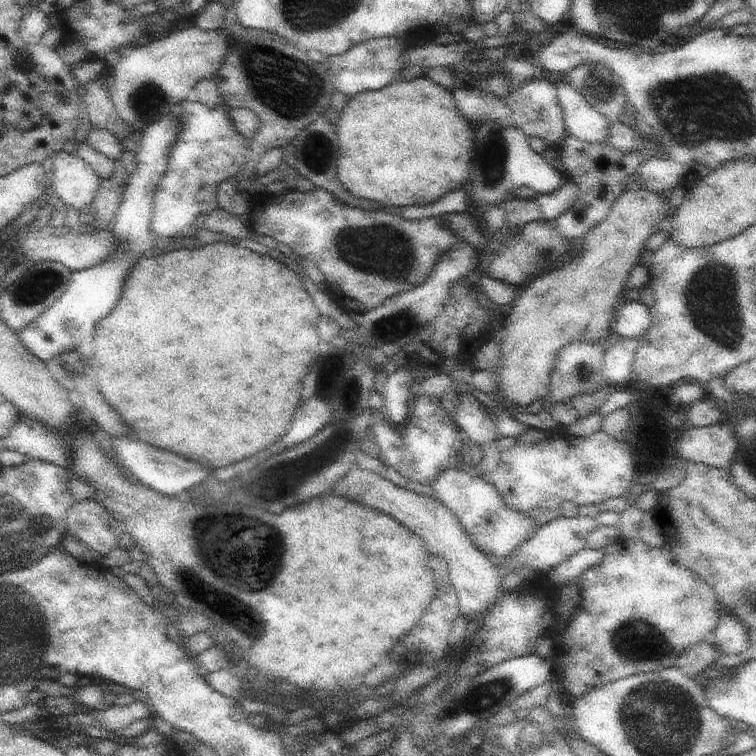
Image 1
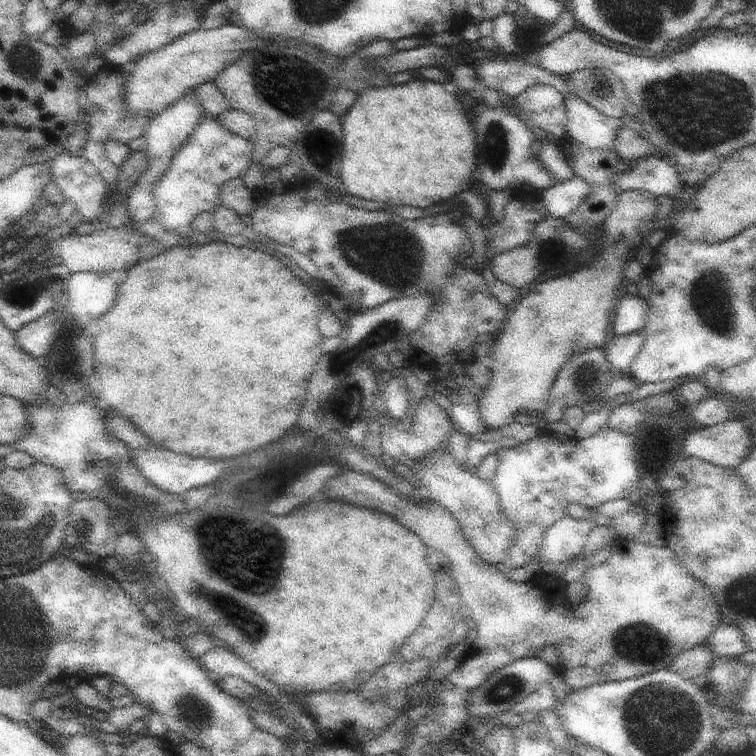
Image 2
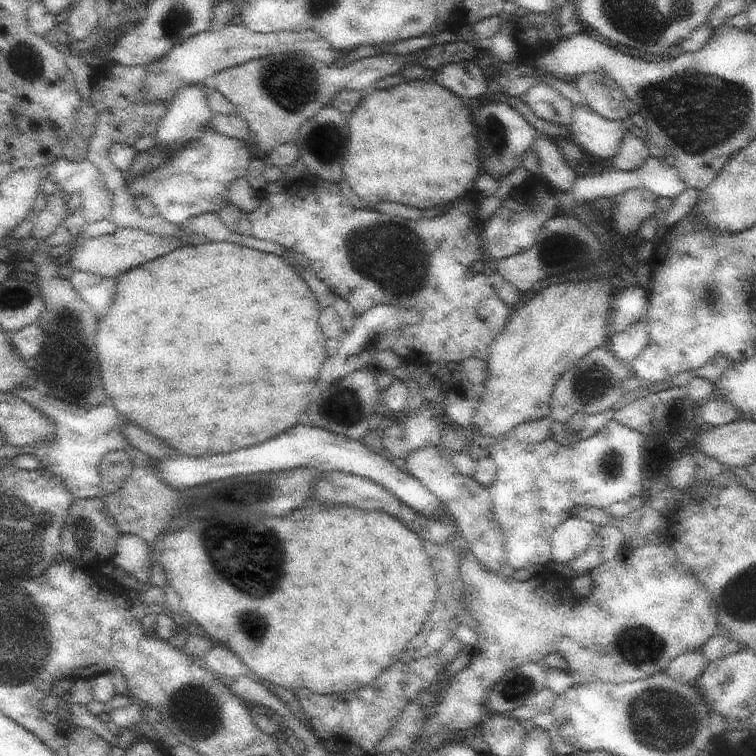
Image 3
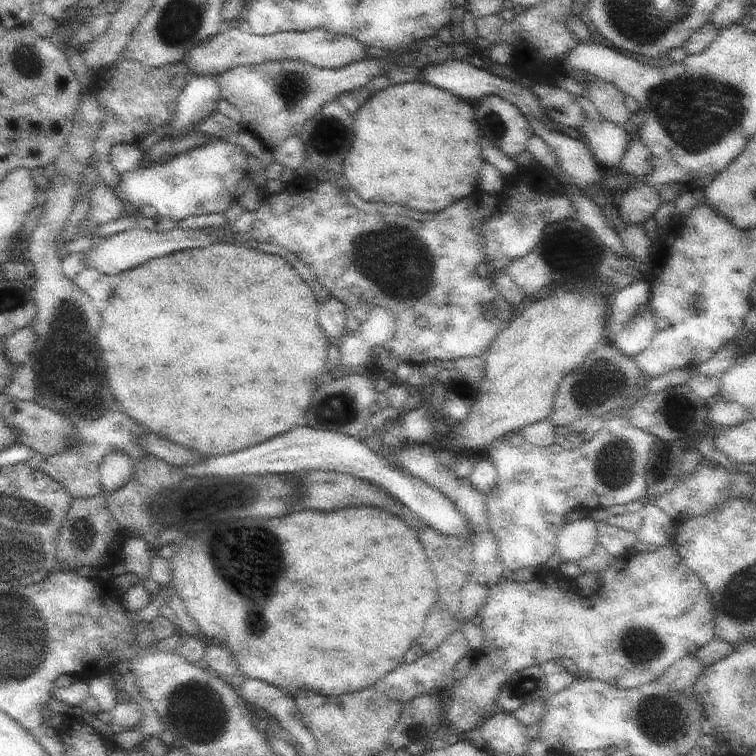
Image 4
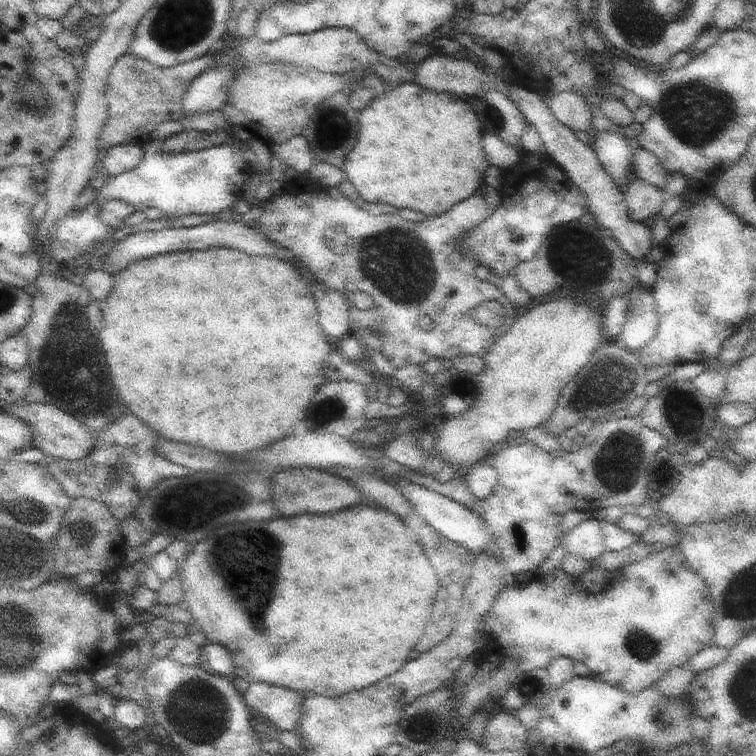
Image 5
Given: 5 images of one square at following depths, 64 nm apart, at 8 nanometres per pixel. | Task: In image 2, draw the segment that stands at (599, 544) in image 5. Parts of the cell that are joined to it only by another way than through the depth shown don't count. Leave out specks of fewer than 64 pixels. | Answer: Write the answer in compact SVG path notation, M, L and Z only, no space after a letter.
M570 515L551 526L541 542L538 562L568 562L583 554L586 540L598 522L592 519L574 519Z

